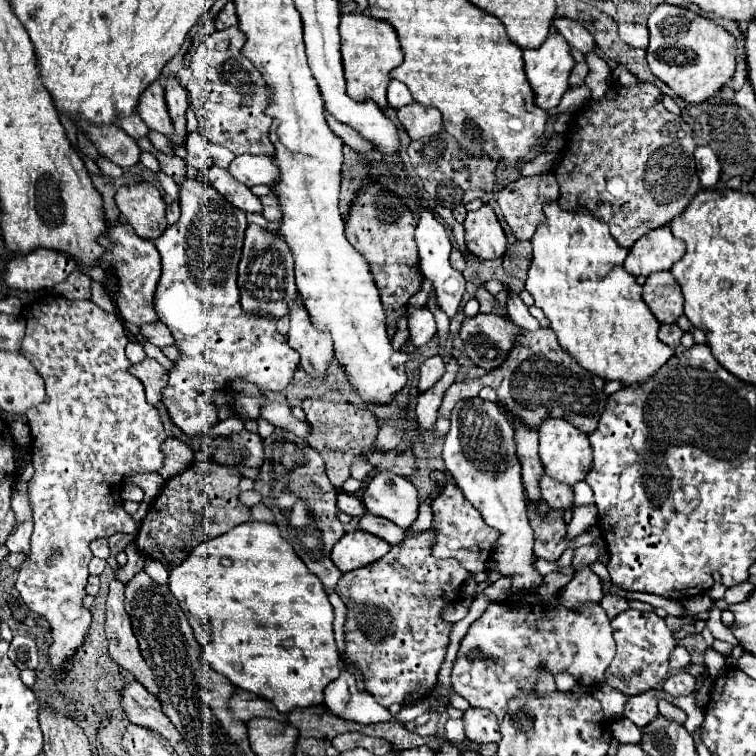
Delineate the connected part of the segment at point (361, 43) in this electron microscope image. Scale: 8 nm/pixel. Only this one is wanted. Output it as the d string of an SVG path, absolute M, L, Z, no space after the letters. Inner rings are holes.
M347 12L341 16L339 32L341 32L341 54L343 54L343 68L347 80L347 94L355 100L371 98L377 102L377 106L385 108L387 84L391 80L389 72L403 62L403 52L395 28L391 28L391 24L385 20L357 12Z

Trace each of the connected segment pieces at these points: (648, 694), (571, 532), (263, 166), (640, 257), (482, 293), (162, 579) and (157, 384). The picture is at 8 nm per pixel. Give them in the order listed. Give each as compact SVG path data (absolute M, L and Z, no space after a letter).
M645 690L641 694L627 696L623 716L629 718L631 722L635 722L639 728L645 726L645 722L655 718L655 714L659 712L657 710L657 700L663 698L661 694L663 694L663 690Z
M593 504L591 506L583 506L579 510L573 510L573 520L567 524L565 538L567 540L573 540L579 534L587 532L587 528L593 526L593 524L597 524L597 510L595 510Z
M251 154L237 156L229 164L229 172L233 178L237 178L249 188L257 184L271 186L279 180L279 166L271 156L251 156Z
M661 226L633 244L625 258L625 270L633 276L649 276L659 270L669 270L683 254L685 242L675 238L669 226Z
M481 284L479 286L479 290L477 290L477 300L479 300L479 304L481 304L481 312L493 312L493 308L497 306L497 300L495 300L495 296L491 296L487 290L485 290L485 284Z
M145 560L145 572L151 576L151 580L153 580L155 586L165 586L165 584L167 584L167 576L169 576L169 572L165 570L165 566L163 566L161 562Z
M145 358L143 362L133 364L129 370L133 376L137 376L143 382L147 402L157 406L161 402L161 392L167 386L167 370L159 366L159 362L153 358Z

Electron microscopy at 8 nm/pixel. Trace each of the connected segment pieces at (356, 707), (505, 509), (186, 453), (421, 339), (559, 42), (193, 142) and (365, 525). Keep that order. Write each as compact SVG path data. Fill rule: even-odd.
M341 670L339 678L335 678L325 688L325 706L335 716L359 724L377 724L391 720L391 712L387 708L379 706L371 694L357 690L355 676L347 670Z
M479 396L459 400L451 412L451 430L445 436L443 460L465 498L481 512L489 526L501 532L501 538L493 546L493 558L499 564L499 572L513 578L511 590L515 594L535 590L543 576L533 568L537 558L533 554L533 530L527 520L521 466L515 456L513 428L501 406Z
M167 438L161 450L165 452L163 468L159 470L159 474L163 478L171 478L171 476L183 472L189 464L193 464L195 450L189 444L185 444L183 440L179 440L179 438Z
M409 308L407 310L407 318L409 318L409 332L411 332L411 344L415 346L423 346L427 344L435 332L435 318L427 308Z
M551 32L539 48L523 50L525 72L535 90L535 104L555 108L567 92L567 78L575 66L571 46L559 32Z
M193 132L193 134L187 134L187 140L185 140L185 148L187 148L187 158L185 158L185 166L191 166L195 168L199 174L207 172L207 168L213 164L213 158L207 150L207 138L203 138L203 134Z
M367 512L359 518L359 528L365 530L365 532L375 534L379 538L383 538L391 546L395 542L401 542L403 540L403 534L405 534L405 530L399 530L399 526L395 526L393 522L387 522L387 518L379 518L379 516L367 514Z

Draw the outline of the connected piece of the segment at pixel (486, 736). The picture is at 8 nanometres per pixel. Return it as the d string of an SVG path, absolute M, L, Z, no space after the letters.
M469 708L463 712L463 724L465 724L465 736L475 744L485 742L499 742L499 724L495 722L495 714L481 708Z

